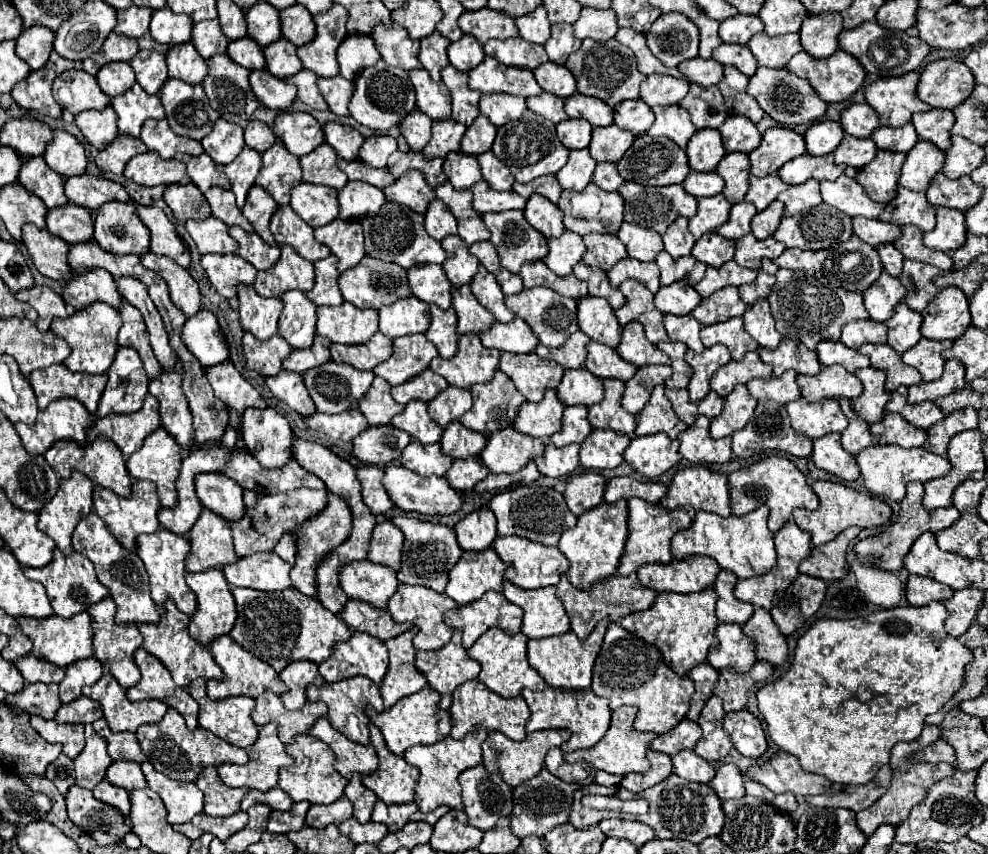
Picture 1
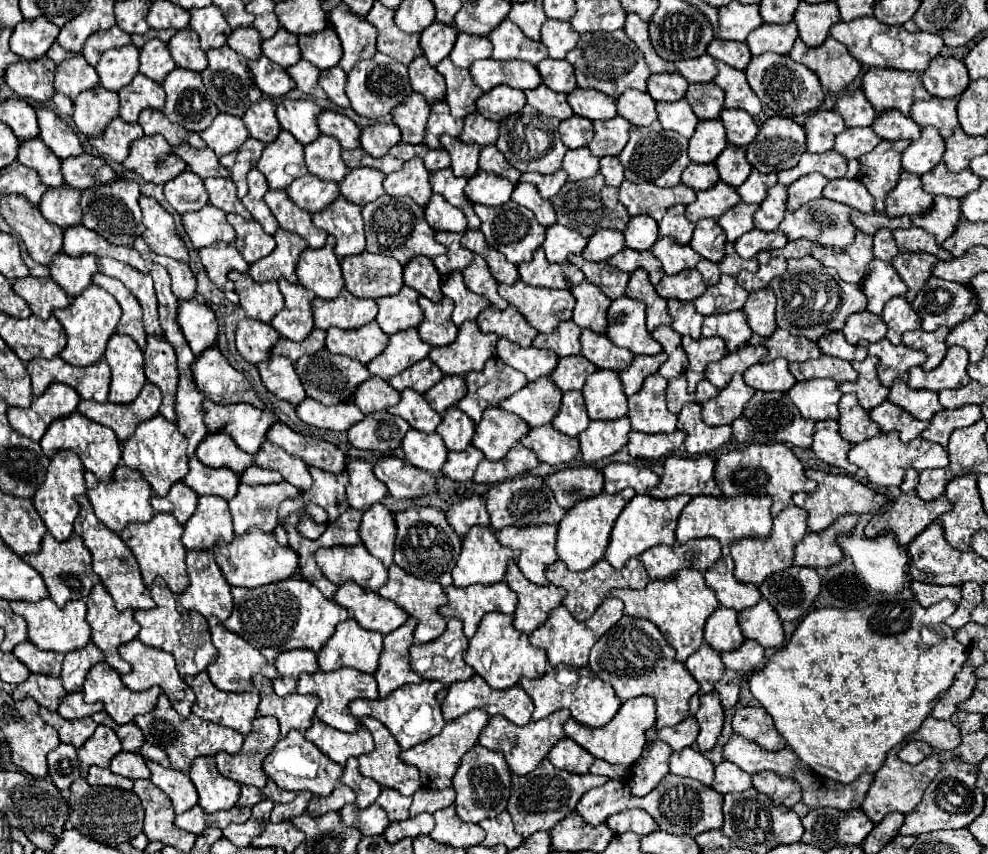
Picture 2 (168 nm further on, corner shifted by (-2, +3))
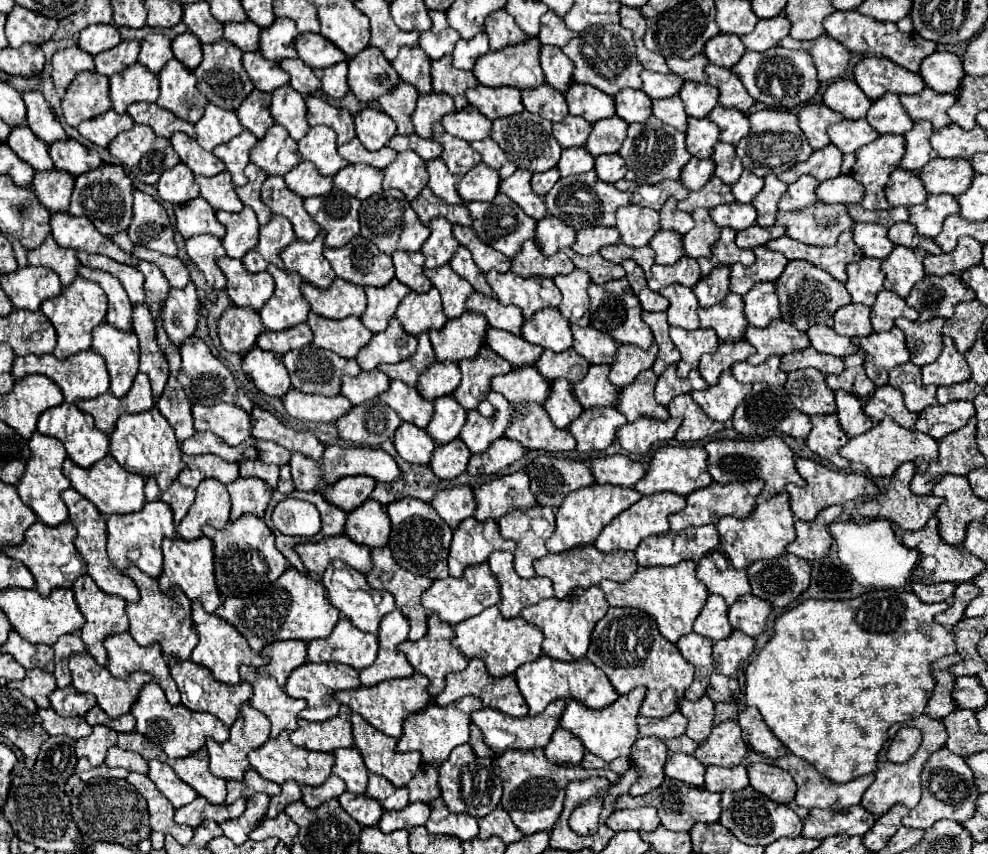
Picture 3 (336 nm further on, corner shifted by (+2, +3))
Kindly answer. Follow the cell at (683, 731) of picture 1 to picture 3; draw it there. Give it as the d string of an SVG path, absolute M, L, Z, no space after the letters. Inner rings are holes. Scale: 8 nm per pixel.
M674 712L668 718L638 716L640 736L654 736L660 740L670 740L670 738L678 738L678 736L686 734L686 726L688 726L688 720L684 720L684 716L680 712Z

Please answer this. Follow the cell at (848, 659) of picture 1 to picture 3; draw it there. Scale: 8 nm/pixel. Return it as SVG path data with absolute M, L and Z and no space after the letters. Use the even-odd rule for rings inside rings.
M870 590L864 596L858 596L854 600L806 600L798 604L796 608L784 612L776 620L776 630L770 642L762 648L756 660L752 660L746 668L746 704L756 706L760 714L764 716L768 728L782 740L788 750L800 758L806 758L822 776L830 778L832 782L846 782L854 780L858 776L870 774L876 770L876 756L882 750L882 744L886 742L886 732L896 722L908 722L916 716L924 714L924 708L930 700L932 688L934 688L934 676L932 676L932 664L948 654L956 654L954 646L954 634L948 632L944 626L936 624L934 616L938 612L944 612L948 608L946 602L938 604L924 604L920 602L912 592L900 592L900 590Z

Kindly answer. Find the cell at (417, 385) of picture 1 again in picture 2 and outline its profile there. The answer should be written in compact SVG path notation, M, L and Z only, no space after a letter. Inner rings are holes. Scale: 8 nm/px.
M424 358L416 364L412 364L410 368L406 368L404 372L400 372L400 376L392 376L388 382L398 392L402 392L404 388L412 388L412 390L424 394L428 388L432 388L436 382L440 382L442 376L444 376L444 372L430 358Z

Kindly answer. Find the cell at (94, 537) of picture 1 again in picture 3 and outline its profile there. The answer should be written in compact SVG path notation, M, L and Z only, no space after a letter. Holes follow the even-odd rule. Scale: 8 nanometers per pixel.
M68 488L62 492L62 500L66 502L68 506L68 512L70 512L70 522L74 524L74 528L78 530L78 536L74 540L80 556L86 560L86 566L88 566L88 574L92 576L92 580L96 582L96 586L104 592L104 594L112 594L112 596L120 596L124 598L126 602L138 602L140 598L140 592L134 584L134 580L130 576L126 576L124 572L116 570L106 554L106 516L102 516L92 502L88 502L86 498L82 498L74 488Z

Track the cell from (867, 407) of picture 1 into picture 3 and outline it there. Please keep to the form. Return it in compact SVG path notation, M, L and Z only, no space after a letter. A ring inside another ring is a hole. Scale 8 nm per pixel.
M858 352L858 354L844 358L844 364L846 364L846 370L842 374L826 376L830 390L832 392L846 390L846 392L852 392L862 402L870 400L876 386L872 384L872 380L868 380L868 376L864 372L864 352Z

